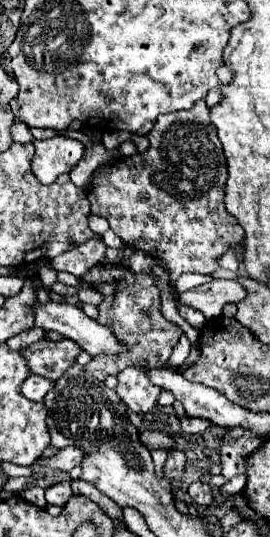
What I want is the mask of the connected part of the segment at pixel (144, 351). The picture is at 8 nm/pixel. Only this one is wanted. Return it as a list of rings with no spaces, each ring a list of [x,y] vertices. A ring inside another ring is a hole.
[[[108,260],[96,264],[86,276],[82,276],[78,280],[78,286],[52,286],[58,294],[76,294],[80,288],[94,288],[98,290],[104,300],[100,304],[100,314],[96,320],[100,320],[100,324],[106,324],[108,328],[112,328],[112,332],[124,340],[130,346],[130,352],[124,356],[94,356],[92,362],[88,366],[84,366],[84,372],[92,374],[98,380],[104,380],[106,376],[116,376],[120,370],[124,370],[126,366],[134,366],[134,364],[146,364],[152,368],[164,366],[172,354],[172,348],[176,346],[176,342],[182,336],[182,328],[170,320],[164,318],[162,314],[162,302],[160,302],[160,288],[156,286],[156,280],[150,274],[144,272],[132,272],[126,266],[114,266]],[[106,268],[108,272],[114,274],[112,280],[106,280]]]

